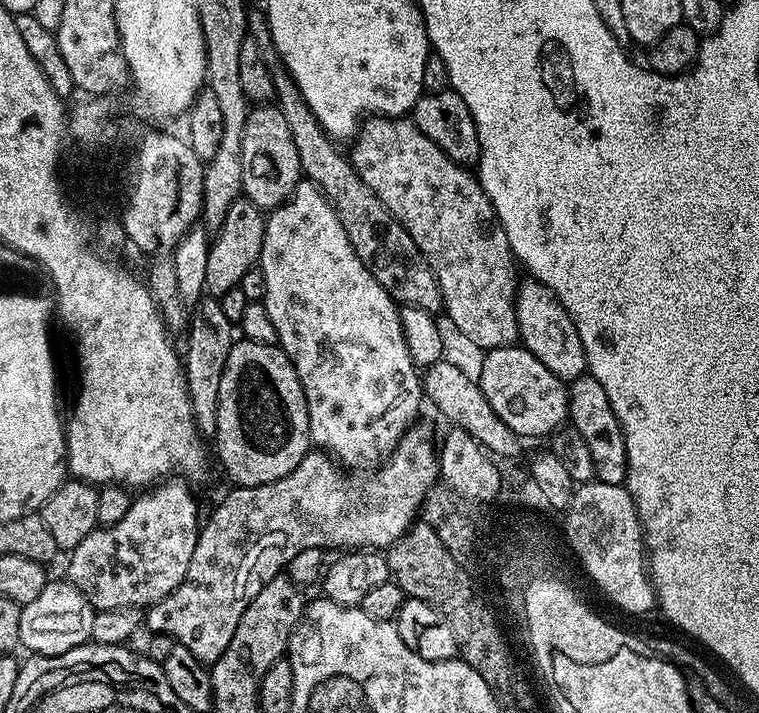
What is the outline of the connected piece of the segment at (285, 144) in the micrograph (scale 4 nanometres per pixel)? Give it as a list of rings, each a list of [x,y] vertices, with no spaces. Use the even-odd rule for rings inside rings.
[[[256,106],[246,118],[246,126],[242,130],[242,192],[247,200],[261,210],[279,208],[302,179],[298,150],[294,146],[294,138],[290,134],[290,126],[286,126],[286,118],[282,118],[280,109],[275,106]]]

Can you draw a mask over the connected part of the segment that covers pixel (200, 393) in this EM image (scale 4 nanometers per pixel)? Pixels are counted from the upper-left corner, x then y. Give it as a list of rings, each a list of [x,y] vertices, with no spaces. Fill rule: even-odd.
[[[201,298],[191,305],[190,319],[186,329],[187,336],[188,349],[183,349],[182,363],[184,377],[188,383],[188,397],[192,399],[192,413],[201,436],[212,438],[216,435],[218,390],[222,386],[222,374],[226,370],[226,358],[234,343],[234,325],[226,318],[226,314],[222,314],[219,299]]]

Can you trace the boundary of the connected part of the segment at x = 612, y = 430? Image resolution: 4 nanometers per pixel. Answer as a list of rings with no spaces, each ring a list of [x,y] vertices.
[[[585,374],[568,384],[568,420],[590,448],[595,475],[610,486],[624,484],[628,478],[626,442],[622,426],[614,414],[614,406],[610,406],[610,398],[606,398],[606,390],[602,390],[602,382],[598,382],[598,378]]]

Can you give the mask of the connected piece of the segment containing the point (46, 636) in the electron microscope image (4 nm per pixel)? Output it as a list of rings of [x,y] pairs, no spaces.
[[[64,578],[53,579],[44,587],[42,594],[34,598],[34,602],[23,605],[20,643],[37,656],[66,654],[66,650],[74,650],[78,645],[91,641],[93,615],[88,599],[71,582]]]

